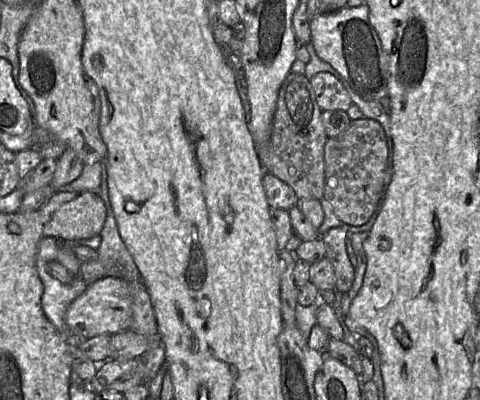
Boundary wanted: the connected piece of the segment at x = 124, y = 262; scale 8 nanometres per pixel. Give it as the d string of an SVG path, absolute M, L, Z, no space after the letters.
M111 202L105 203L106 218L100 237L101 244L96 250L97 259L81 264L81 276L89 285L106 276L141 276L133 257L125 246L117 226Z

